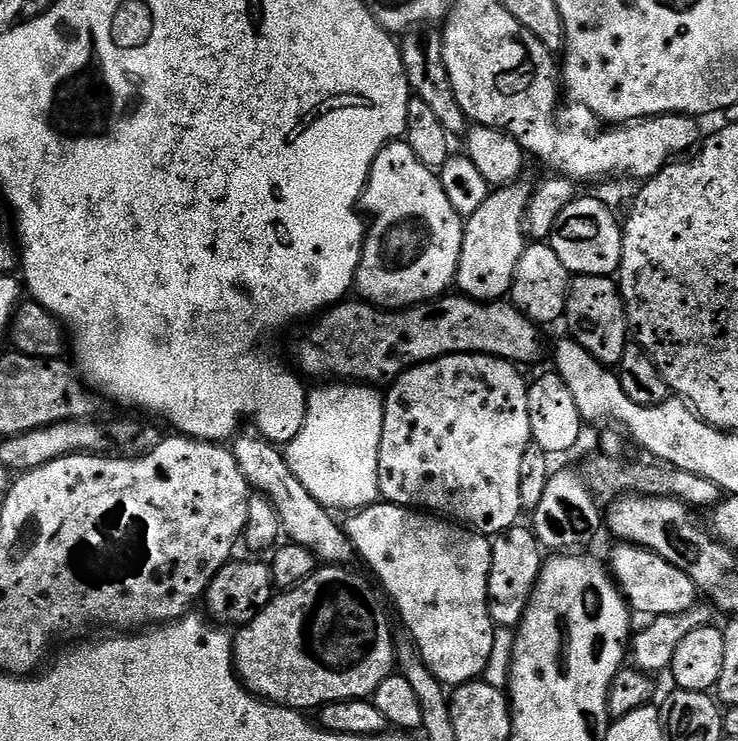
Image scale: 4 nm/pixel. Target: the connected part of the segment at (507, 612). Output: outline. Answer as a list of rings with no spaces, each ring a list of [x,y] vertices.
[[[526,526],[508,528],[492,540],[490,578],[488,579],[488,609],[496,628],[517,629],[528,609],[530,598],[536,589],[545,557],[542,555],[540,540],[533,529]]]

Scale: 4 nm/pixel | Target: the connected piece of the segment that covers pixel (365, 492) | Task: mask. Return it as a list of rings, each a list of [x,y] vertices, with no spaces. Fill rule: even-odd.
[[[336,386],[340,388],[316,388],[308,392],[308,409],[302,422],[302,430],[283,449],[284,461],[290,466],[294,478],[310,490],[317,502],[337,513],[355,514],[362,508],[381,499],[378,486],[378,450],[382,442],[384,421],[384,396],[372,386]]]

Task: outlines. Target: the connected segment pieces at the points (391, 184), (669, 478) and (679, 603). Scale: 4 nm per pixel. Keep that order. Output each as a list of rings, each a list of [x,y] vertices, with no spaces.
[[[407,142],[387,144],[378,158],[374,158],[368,185],[364,187],[362,208],[365,213],[368,211],[372,215],[372,224],[370,220],[356,271],[354,288],[357,293],[360,291],[361,301],[385,310],[414,308],[445,295],[455,285],[465,221],[456,213],[454,206],[450,206],[450,198],[446,198],[442,190],[439,175],[418,162],[418,157]]]
[[[603,454],[597,455],[597,460],[592,460],[588,464],[588,472],[586,471],[587,484],[591,488],[595,497],[604,502],[611,502],[617,499],[618,494],[639,494],[642,496],[658,496],[669,500],[679,500],[681,504],[688,505],[693,510],[711,510],[720,503],[722,493],[718,486],[714,486],[714,482],[710,482],[710,478],[702,478],[698,474],[690,474],[686,470],[678,470],[661,466],[656,462],[648,462],[652,464],[623,464],[625,461],[620,458],[609,458]]]
[[[620,542],[615,546],[617,548],[612,552],[612,564],[610,563],[612,579],[619,586],[633,613],[640,615],[641,612],[644,616],[655,618],[682,614],[696,607],[698,603],[696,583],[686,574],[682,574],[678,566],[666,562],[666,558],[650,550],[637,548],[634,544]]]

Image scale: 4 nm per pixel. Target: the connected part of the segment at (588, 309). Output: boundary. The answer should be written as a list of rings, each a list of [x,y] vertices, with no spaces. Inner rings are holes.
[[[576,276],[568,290],[568,311],[566,321],[571,339],[576,340],[598,363],[605,366],[619,365],[626,346],[630,343],[628,313],[624,311],[624,297],[620,294],[619,283],[611,276]]]

